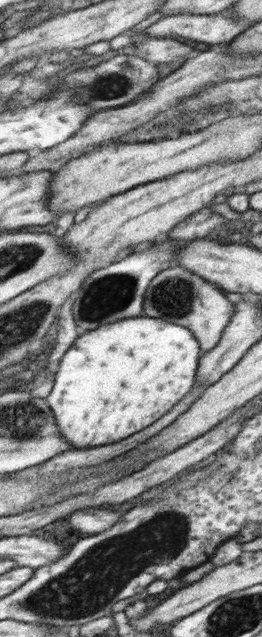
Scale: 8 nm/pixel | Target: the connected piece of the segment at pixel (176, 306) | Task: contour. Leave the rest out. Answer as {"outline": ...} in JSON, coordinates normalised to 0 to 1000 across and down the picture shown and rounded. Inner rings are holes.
{"outline":[[[691,418],[641,419],[580,438],[550,462],[542,490],[576,499],[714,513],[763,538],[771,556],[832,540],[859,512],[870,512],[874,496],[893,493],[889,480],[859,471],[844,455],[828,455],[821,447],[767,438],[760,432],[698,424]]]}

